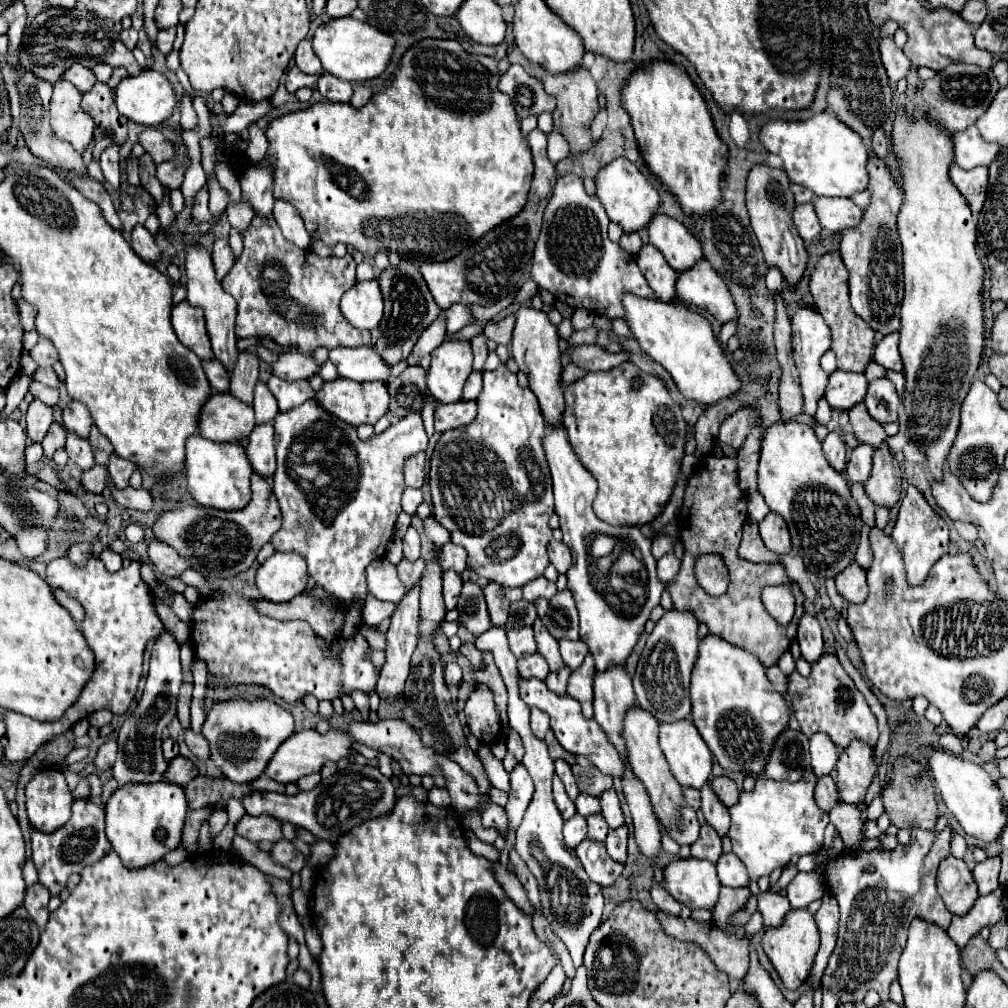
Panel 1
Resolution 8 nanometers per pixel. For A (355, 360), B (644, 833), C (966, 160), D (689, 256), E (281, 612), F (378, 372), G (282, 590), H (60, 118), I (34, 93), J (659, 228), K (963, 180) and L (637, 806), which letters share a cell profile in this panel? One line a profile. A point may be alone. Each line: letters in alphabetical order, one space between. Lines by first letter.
A F
B L
C
D J
E
G
H
I
K

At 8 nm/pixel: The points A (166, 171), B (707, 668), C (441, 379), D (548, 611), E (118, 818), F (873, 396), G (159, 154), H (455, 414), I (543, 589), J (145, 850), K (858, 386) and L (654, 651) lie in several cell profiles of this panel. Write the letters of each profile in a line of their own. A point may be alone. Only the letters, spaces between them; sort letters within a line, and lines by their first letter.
A
B
C
D
E J
F
G
H
I
K
L

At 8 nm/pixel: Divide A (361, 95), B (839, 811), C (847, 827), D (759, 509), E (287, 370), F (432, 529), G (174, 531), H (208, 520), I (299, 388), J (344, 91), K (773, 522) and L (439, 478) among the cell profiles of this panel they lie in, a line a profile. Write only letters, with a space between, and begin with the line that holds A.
A
B C
D
E
F
G H
I
J
K
L

